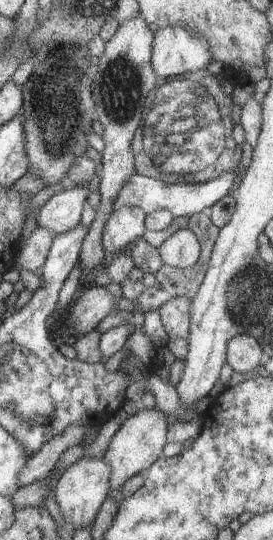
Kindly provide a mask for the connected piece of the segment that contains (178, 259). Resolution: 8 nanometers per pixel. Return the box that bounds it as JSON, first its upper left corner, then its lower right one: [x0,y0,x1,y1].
[157,228,201,269]

